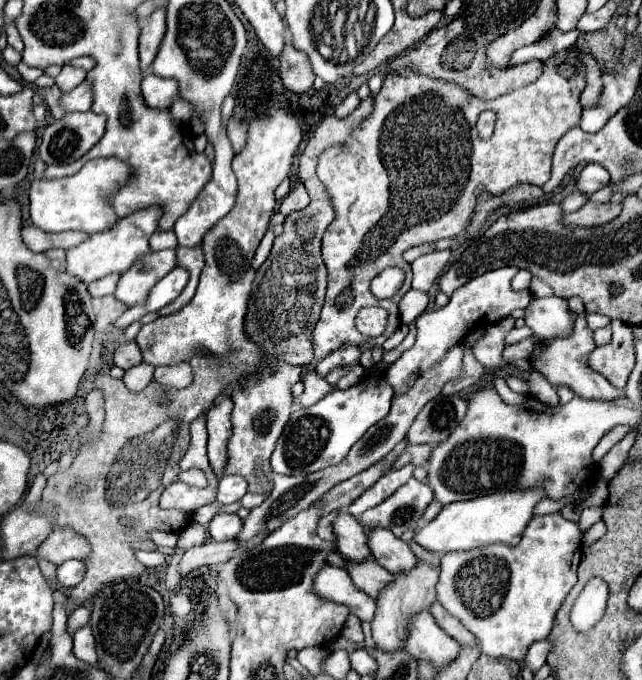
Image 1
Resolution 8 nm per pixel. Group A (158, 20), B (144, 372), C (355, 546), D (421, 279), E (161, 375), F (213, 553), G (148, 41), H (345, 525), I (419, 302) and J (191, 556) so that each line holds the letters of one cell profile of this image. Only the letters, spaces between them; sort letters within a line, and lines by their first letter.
A G
B
C H
D
E
F J
I

